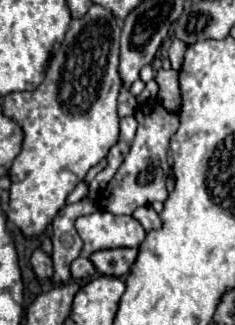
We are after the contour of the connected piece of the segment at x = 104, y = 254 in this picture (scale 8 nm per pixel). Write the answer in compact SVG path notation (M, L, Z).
M115 248L115 250L99 250L91 256L95 268L105 276L125 276L137 260L137 248Z

